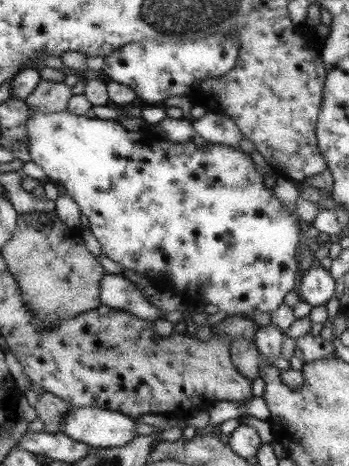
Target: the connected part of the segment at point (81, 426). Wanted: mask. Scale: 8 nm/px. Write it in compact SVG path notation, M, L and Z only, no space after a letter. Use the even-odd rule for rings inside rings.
M72 407L64 417L62 433L100 449L124 446L138 437L135 420L98 407Z

